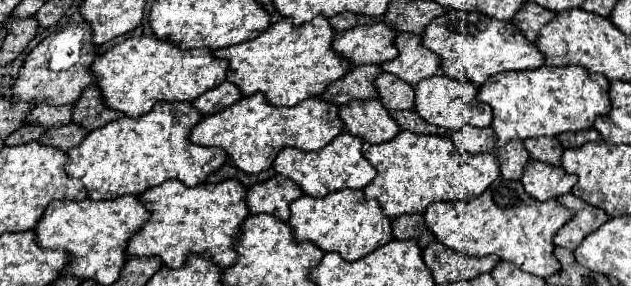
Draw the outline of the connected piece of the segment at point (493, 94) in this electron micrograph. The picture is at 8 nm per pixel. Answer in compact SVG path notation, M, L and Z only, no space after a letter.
M542 65L532 71L506 71L490 77L478 87L476 99L492 107L492 129L496 133L496 145L506 145L510 139L528 139L566 131L584 131L592 127L596 117L610 111L608 89L610 83L602 75L594 75L584 67L564 67L550 71L552 67Z

